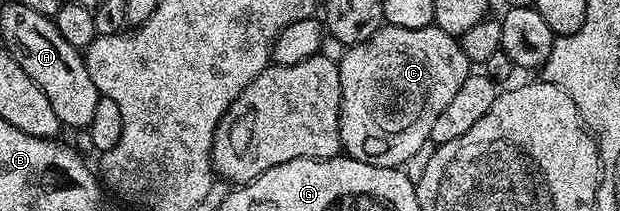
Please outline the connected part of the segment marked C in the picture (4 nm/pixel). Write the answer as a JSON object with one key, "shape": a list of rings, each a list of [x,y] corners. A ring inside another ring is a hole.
{"shape":[[[387,24],[379,28],[373,38],[350,45],[337,60],[341,78],[341,106],[339,107],[339,143],[342,151],[357,162],[382,168],[403,166],[421,146],[431,138],[433,122],[441,110],[461,90],[467,76],[472,75],[471,59],[461,50],[458,39],[434,26],[421,30],[401,30],[401,26]]]}

